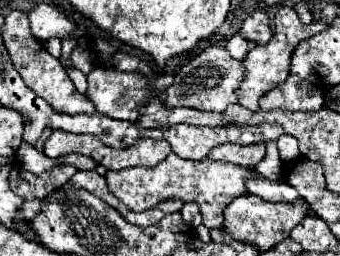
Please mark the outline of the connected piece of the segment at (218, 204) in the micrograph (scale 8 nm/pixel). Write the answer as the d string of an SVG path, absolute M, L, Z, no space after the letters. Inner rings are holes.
M171 152L163 162L159 162L153 168L137 166L137 168L125 168L119 172L107 172L105 180L109 184L109 190L133 212L149 210L167 198L181 198L181 200L199 204L201 214L203 214L203 224L207 228L221 228L223 210L237 196L245 194L245 178L251 174L257 174L257 172L249 168L237 168L235 164L217 162L211 158L183 160Z

